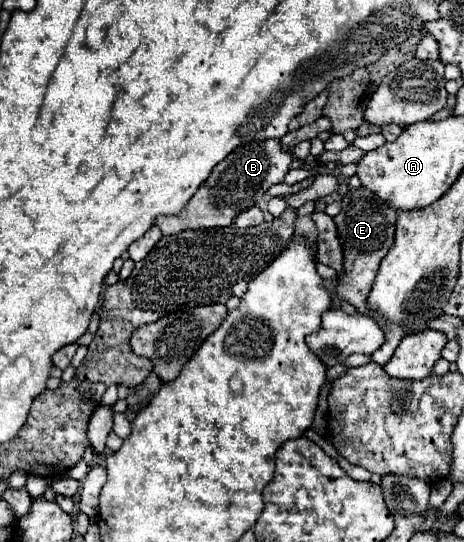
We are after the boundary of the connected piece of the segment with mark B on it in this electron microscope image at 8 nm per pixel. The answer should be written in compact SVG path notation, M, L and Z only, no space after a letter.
M264 140L264 142L248 142L238 146L234 152L226 156L220 164L214 166L212 174L200 184L198 192L190 198L184 210L176 216L158 216L156 226L162 230L164 236L176 234L180 230L198 230L198 228L216 228L216 226L230 226L238 212L254 206L266 194L272 184L280 184L290 168L292 154L284 152L278 140Z

